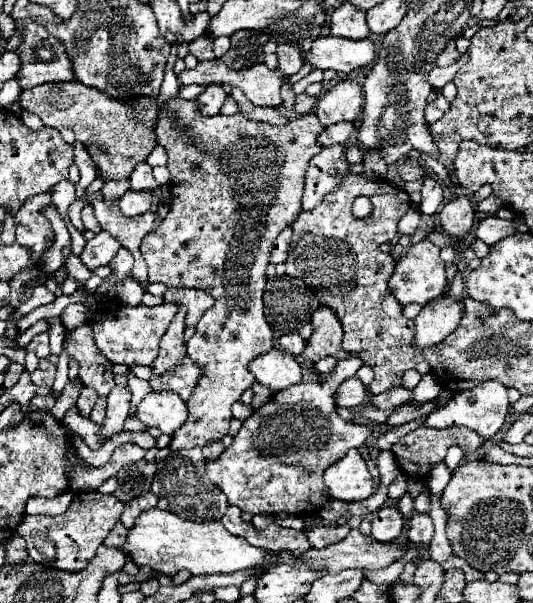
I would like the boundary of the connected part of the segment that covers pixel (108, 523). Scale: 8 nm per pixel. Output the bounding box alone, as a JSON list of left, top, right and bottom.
[17,492,125,572]

